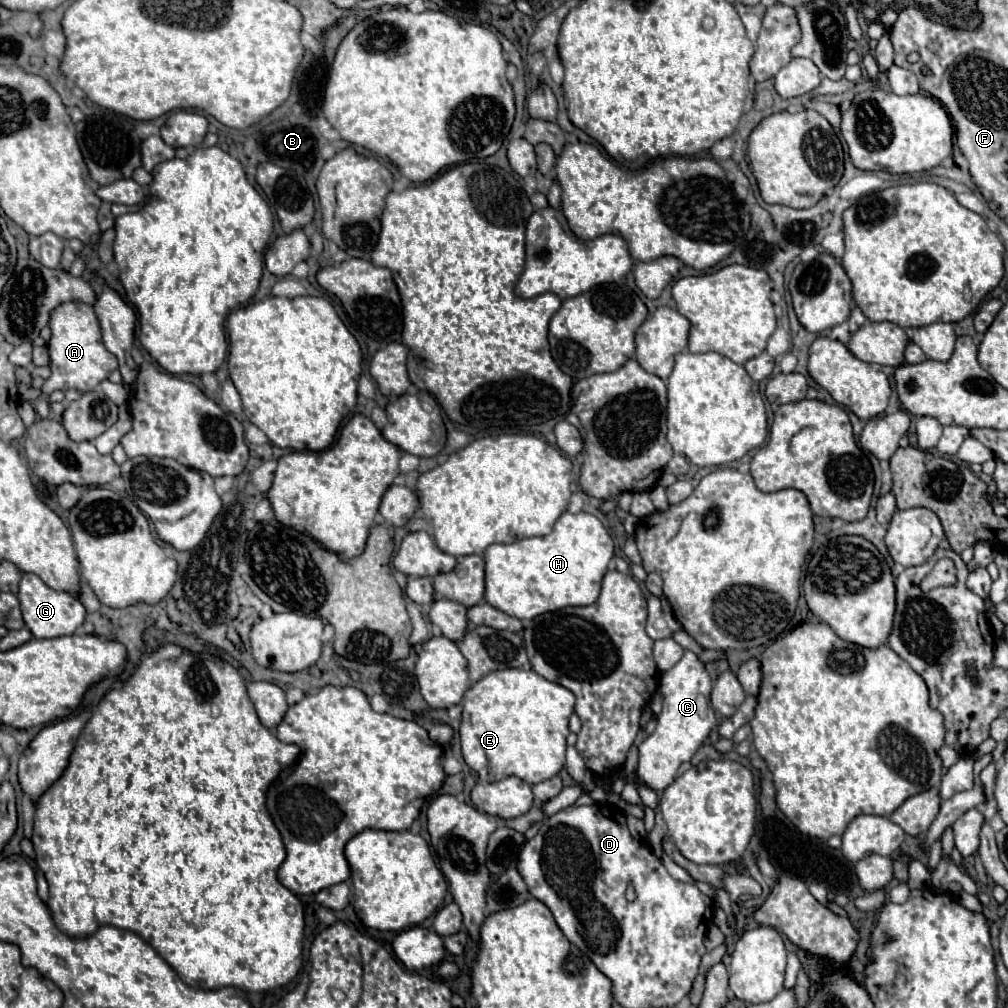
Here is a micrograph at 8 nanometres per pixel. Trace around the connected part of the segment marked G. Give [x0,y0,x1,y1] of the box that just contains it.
[18,574,86,638]

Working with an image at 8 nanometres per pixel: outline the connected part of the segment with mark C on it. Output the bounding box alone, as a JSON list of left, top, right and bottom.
[638,650,718,792]

